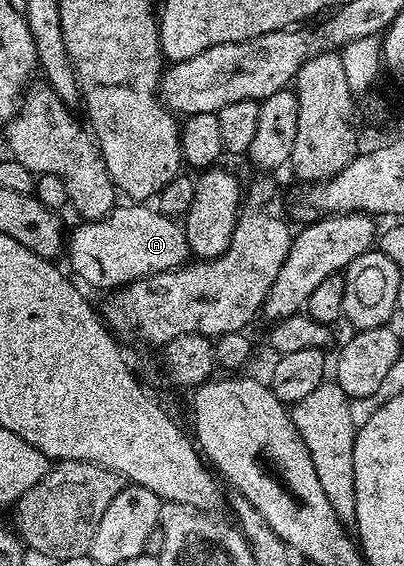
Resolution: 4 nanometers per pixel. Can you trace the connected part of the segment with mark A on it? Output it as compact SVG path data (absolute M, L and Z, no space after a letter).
M149 204L125 205L129 206L118 205L102 222L82 221L81 238L77 238L77 246L73 246L73 250L85 250L85 254L93 254L92 259L101 258L101 266L105 266L105 282L112 282L115 288L125 288L139 278L173 272L190 261L188 258L191 258L191 251L184 229L174 219Z

